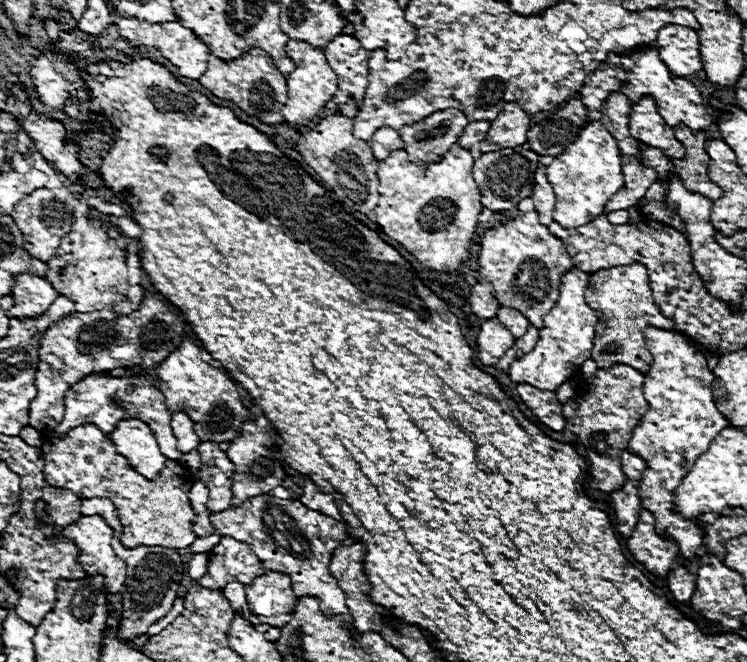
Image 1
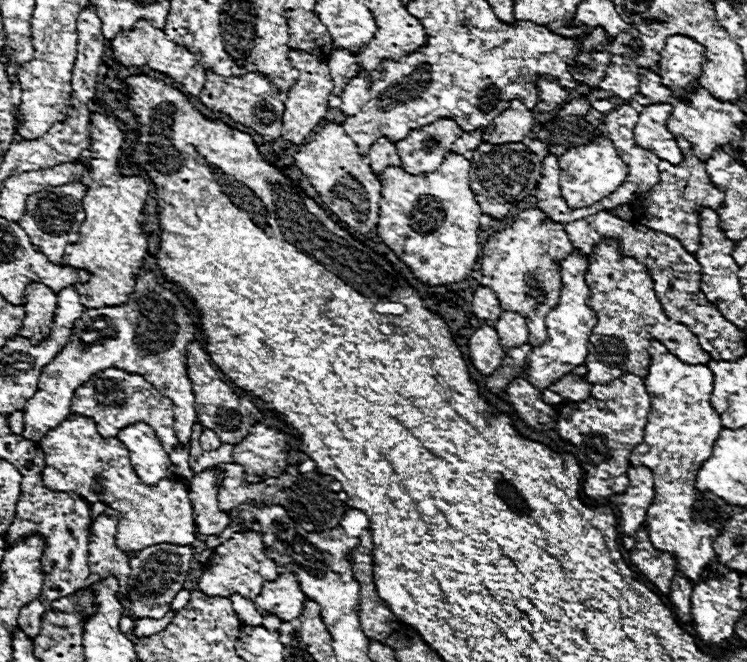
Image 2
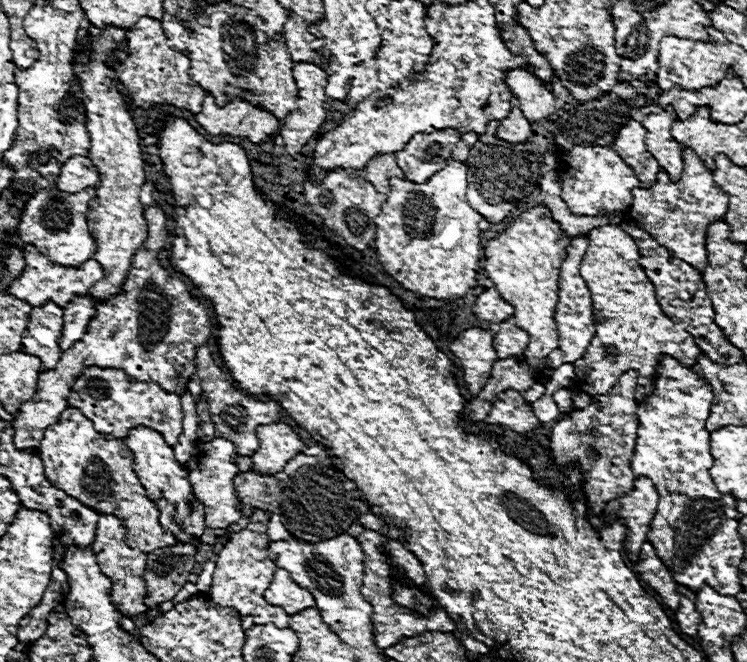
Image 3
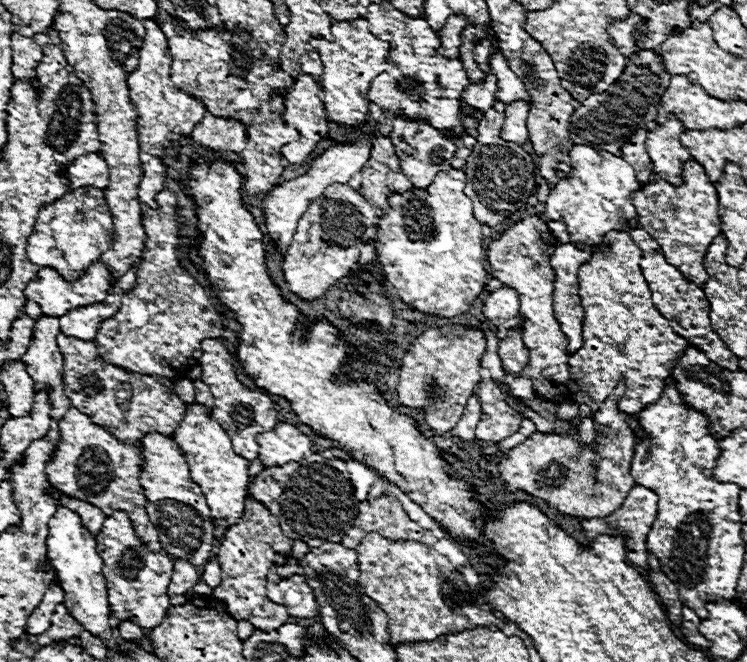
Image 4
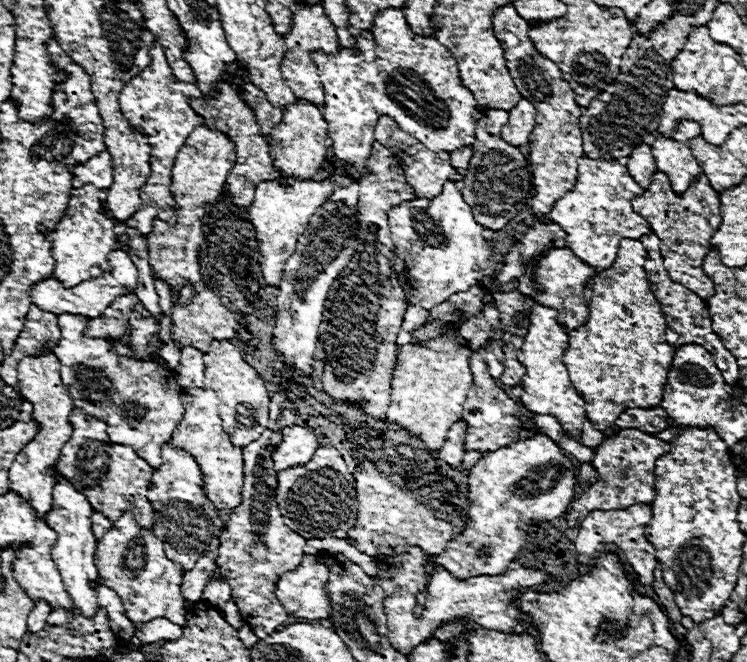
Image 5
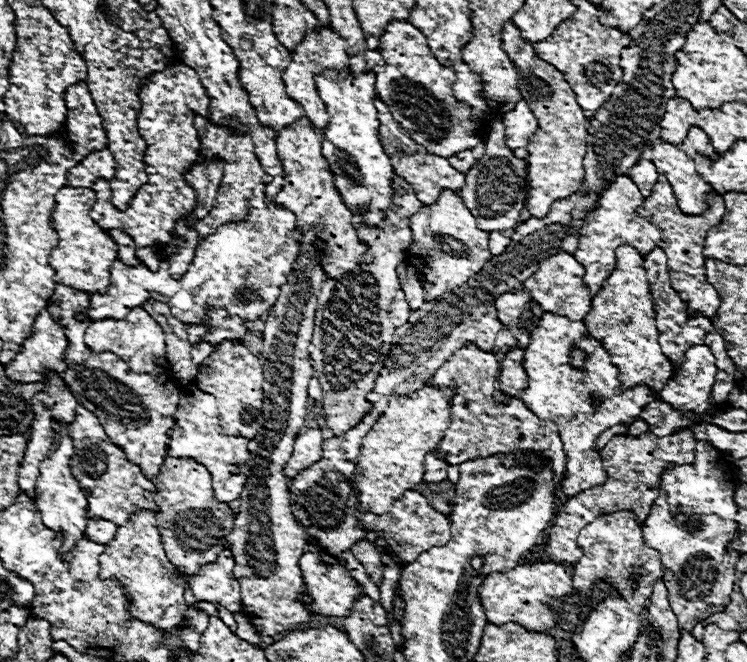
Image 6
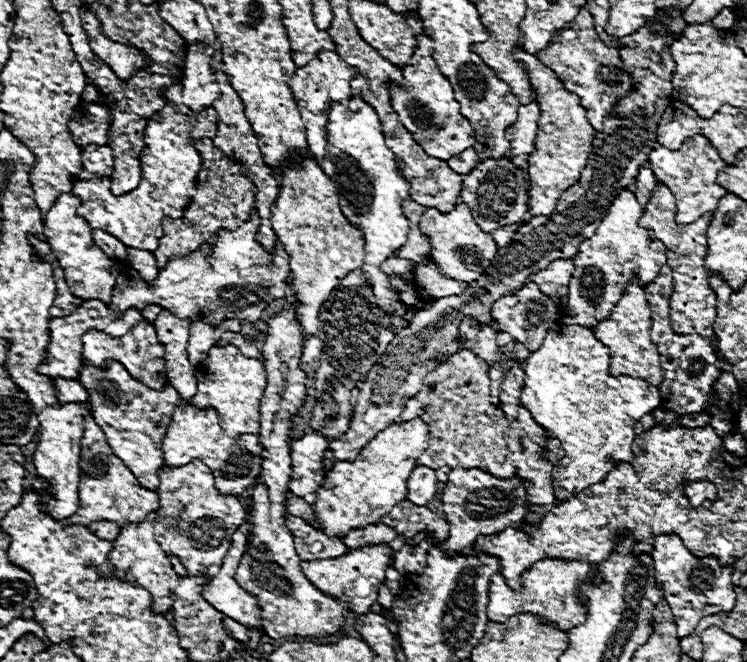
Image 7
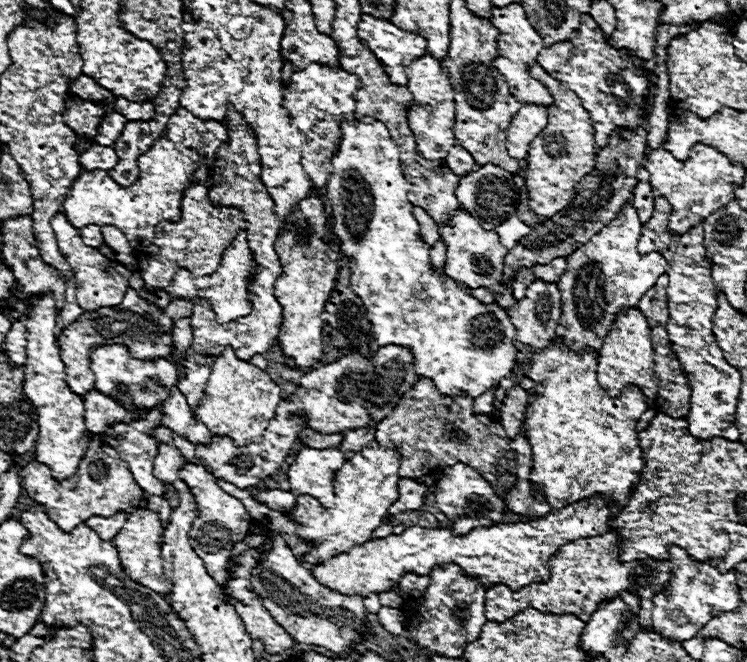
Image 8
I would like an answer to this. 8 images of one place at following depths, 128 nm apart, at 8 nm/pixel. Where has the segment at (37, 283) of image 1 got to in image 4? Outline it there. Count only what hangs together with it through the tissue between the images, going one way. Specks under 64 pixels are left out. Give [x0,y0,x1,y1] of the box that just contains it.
[22,314,72,420]

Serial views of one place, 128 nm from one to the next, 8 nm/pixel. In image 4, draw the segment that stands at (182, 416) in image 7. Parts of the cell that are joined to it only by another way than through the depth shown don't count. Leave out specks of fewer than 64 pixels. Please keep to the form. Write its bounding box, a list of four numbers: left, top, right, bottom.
[172,404,248,520]

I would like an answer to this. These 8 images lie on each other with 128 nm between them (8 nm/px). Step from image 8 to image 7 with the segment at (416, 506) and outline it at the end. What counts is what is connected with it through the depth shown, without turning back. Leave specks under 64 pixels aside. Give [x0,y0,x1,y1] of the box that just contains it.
[408,466,438,506]

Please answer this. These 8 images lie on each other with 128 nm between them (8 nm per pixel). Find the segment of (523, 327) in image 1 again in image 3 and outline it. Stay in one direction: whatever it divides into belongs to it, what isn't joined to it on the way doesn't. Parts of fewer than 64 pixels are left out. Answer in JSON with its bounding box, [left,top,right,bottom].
[494,320,528,358]

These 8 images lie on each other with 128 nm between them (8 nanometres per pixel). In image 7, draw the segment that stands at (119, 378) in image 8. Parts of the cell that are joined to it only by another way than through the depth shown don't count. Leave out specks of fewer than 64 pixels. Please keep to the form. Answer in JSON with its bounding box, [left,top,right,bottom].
[82,324,166,388]

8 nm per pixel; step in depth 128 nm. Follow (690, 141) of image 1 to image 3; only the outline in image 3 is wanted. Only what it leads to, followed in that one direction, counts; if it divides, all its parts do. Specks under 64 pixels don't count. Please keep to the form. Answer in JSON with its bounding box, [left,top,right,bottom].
[630,148,728,270]

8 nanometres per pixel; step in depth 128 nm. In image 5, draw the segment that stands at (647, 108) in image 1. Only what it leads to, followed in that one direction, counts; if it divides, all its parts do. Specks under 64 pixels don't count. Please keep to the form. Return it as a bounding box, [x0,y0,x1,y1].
[652,120,702,194]

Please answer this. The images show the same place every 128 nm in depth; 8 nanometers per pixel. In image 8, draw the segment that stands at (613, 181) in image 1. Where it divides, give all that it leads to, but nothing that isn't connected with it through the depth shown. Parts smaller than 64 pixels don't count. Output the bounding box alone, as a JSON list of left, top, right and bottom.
[556,204,668,350]

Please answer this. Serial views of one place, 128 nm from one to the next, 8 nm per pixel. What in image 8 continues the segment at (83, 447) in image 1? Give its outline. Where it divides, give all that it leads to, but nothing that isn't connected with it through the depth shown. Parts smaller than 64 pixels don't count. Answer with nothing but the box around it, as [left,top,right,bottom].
[20,434,150,532]

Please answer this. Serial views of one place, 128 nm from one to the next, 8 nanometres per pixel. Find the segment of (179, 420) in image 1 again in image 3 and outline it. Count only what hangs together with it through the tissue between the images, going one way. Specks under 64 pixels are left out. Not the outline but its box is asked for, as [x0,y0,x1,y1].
[12,208,214,448]

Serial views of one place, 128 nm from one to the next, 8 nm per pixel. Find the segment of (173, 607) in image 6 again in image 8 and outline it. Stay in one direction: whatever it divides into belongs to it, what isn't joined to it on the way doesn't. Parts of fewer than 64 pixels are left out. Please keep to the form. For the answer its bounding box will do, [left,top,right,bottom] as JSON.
[112,510,170,594]

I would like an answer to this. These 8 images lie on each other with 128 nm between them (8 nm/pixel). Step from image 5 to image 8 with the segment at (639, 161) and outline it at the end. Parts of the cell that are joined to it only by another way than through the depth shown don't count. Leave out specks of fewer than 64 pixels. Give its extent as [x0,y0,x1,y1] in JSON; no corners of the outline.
[632,180,654,222]

